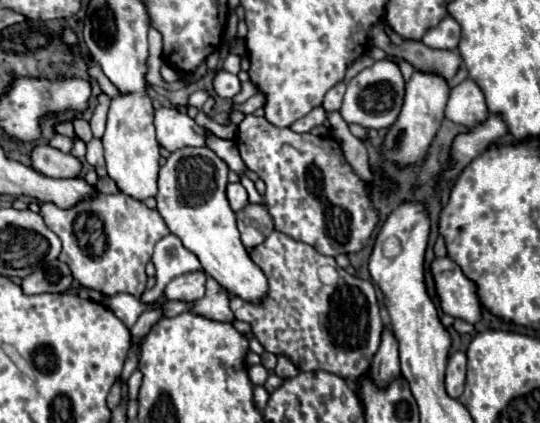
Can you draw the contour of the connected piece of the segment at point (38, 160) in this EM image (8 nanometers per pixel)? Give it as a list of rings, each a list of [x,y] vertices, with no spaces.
[[[36,146],[32,152],[34,168],[48,178],[78,178],[82,162],[52,146]]]

